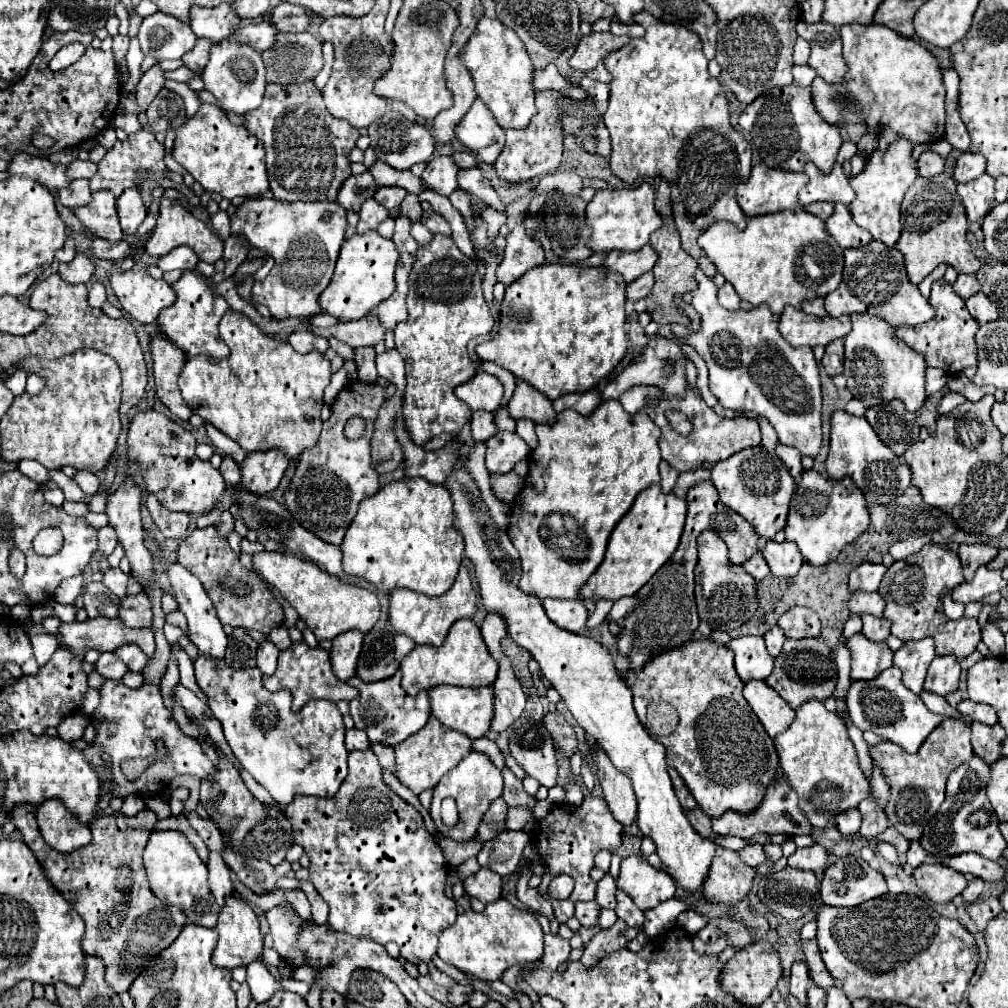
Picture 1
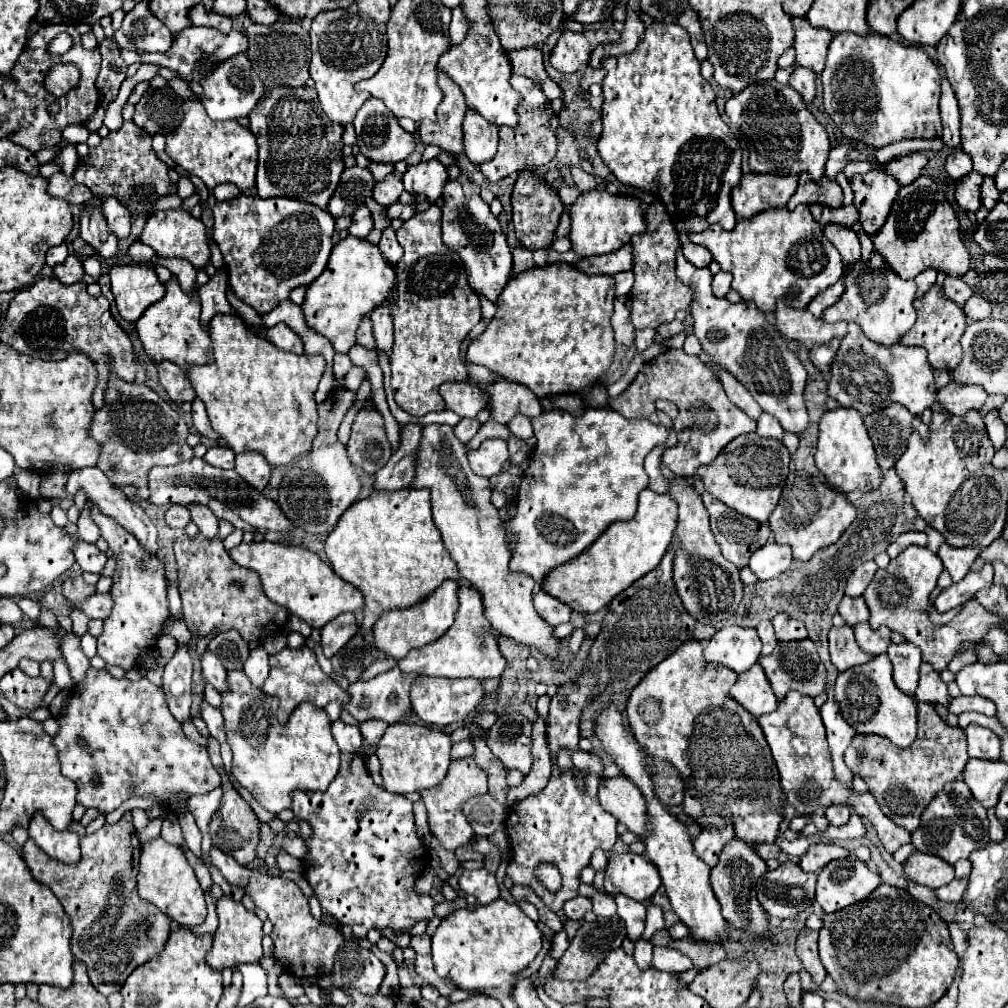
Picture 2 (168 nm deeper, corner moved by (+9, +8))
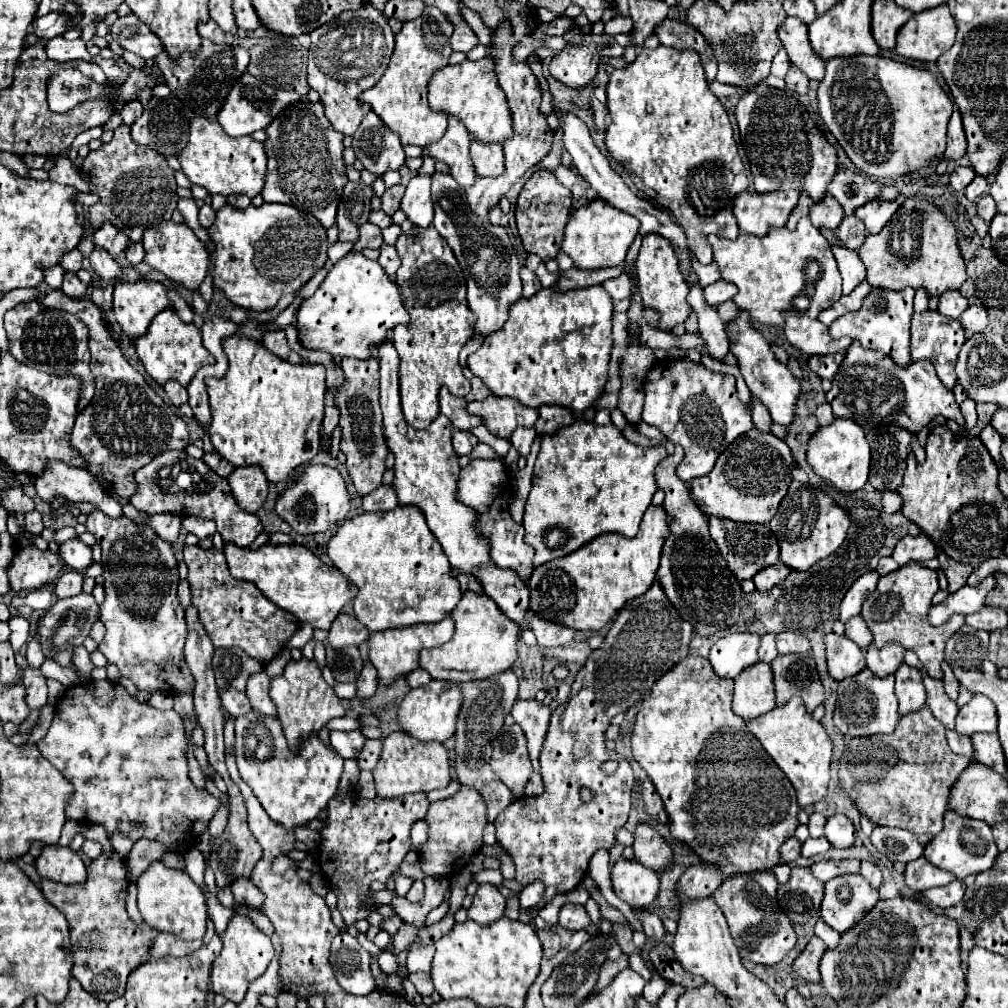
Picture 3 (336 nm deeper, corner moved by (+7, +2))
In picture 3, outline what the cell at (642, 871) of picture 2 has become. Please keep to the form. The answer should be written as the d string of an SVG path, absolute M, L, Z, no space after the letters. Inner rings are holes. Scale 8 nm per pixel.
M617 859L611 869L613 891L633 909L645 909L659 893L659 875L637 861Z

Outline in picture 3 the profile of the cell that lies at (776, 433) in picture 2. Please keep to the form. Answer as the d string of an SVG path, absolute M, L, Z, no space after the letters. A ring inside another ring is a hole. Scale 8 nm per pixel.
M751 397L751 413L753 413L753 423L755 423L759 429L769 431L769 425L771 425L769 411L765 409L765 405L761 405L761 401L759 401L757 397Z

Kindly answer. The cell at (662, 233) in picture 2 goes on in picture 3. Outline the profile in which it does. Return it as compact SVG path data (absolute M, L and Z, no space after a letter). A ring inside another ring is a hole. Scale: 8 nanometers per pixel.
M655 233L643 237L643 245L641 245L641 251L637 257L637 277L639 277L639 291L643 297L643 305L659 311L661 329L671 331L675 325L683 325L691 313L691 307L687 303L689 287L679 271L677 255L675 255L671 243L665 241L665 237L655 235Z

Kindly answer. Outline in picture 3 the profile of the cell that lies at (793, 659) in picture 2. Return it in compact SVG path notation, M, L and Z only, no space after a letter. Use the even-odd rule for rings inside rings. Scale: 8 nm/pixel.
M779 655L771 667L775 673L777 705L785 705L793 695L799 695L807 711L813 713L813 709L823 703L825 689L811 655Z

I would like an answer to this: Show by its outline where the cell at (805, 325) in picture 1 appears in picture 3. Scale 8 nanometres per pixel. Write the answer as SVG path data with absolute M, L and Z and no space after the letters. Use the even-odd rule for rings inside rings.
M789 315L785 323L787 341L807 355L833 355L851 345L849 337L831 339L829 327L807 315Z

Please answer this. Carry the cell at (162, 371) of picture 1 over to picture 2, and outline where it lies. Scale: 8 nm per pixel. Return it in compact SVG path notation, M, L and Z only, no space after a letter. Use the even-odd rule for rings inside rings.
M159 361L157 363L157 373L159 373L159 383L167 391L169 399L175 405L181 405L185 401L193 401L195 393L191 387L187 387L187 379L183 375L183 369L171 361Z

